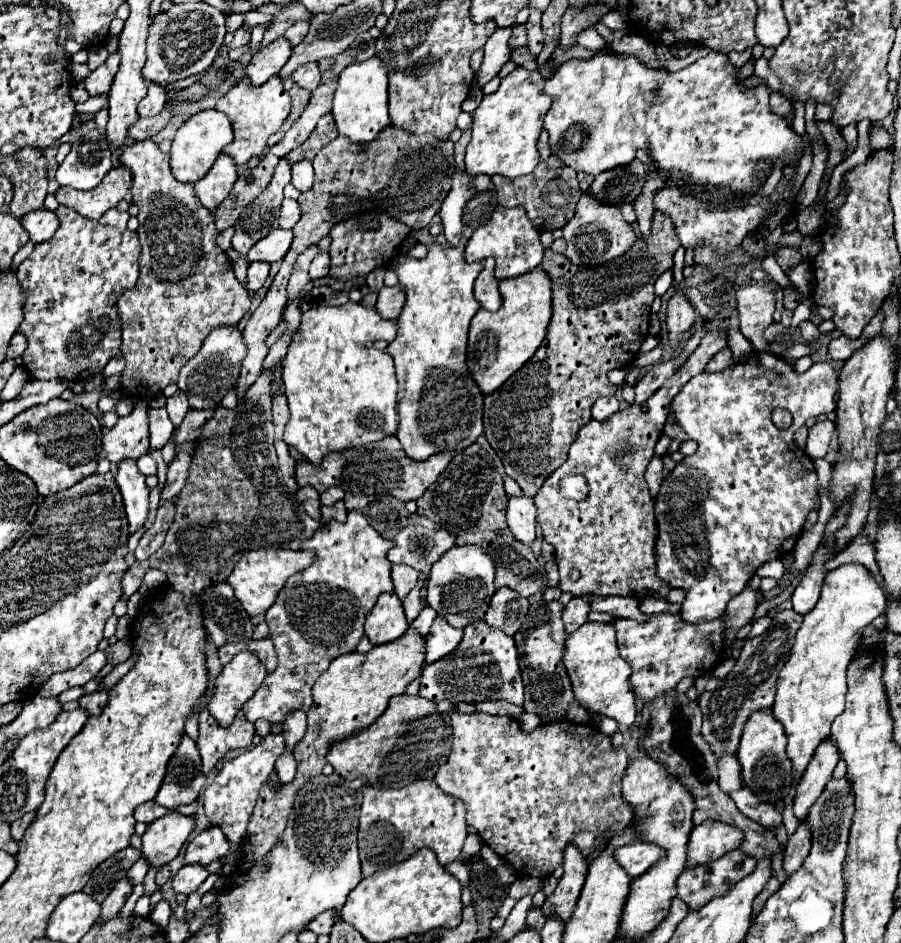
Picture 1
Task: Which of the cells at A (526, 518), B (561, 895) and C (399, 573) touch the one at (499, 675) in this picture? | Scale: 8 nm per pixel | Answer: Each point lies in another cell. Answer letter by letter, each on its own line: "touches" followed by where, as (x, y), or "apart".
A: apart
B: apart
C: apart

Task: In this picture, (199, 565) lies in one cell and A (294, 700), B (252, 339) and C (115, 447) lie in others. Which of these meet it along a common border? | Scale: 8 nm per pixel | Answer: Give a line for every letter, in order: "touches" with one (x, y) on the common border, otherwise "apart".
A: touches (310, 537)
B: touches (252, 384)
C: apart

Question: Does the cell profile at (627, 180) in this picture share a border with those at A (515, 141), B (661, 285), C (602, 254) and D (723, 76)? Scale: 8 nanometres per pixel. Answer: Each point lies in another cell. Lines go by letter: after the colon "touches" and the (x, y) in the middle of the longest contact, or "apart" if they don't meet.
A: apart
B: apart
C: touches (601, 201)
D: touches (615, 167)

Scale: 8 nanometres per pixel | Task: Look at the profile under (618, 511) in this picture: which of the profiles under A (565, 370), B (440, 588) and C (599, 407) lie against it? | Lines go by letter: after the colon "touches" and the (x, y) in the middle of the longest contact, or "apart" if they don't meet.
A: touches (566, 456)
B: apart
C: touches (606, 418)

